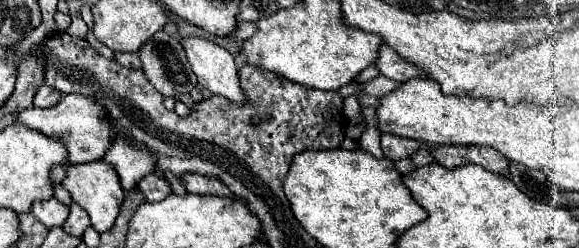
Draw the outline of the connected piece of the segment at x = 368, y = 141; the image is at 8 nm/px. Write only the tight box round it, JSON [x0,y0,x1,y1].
[359,111,385,159]

